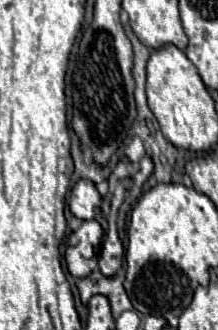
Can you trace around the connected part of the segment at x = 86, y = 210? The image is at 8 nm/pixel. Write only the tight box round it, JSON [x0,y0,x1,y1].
[69,179,101,221]

